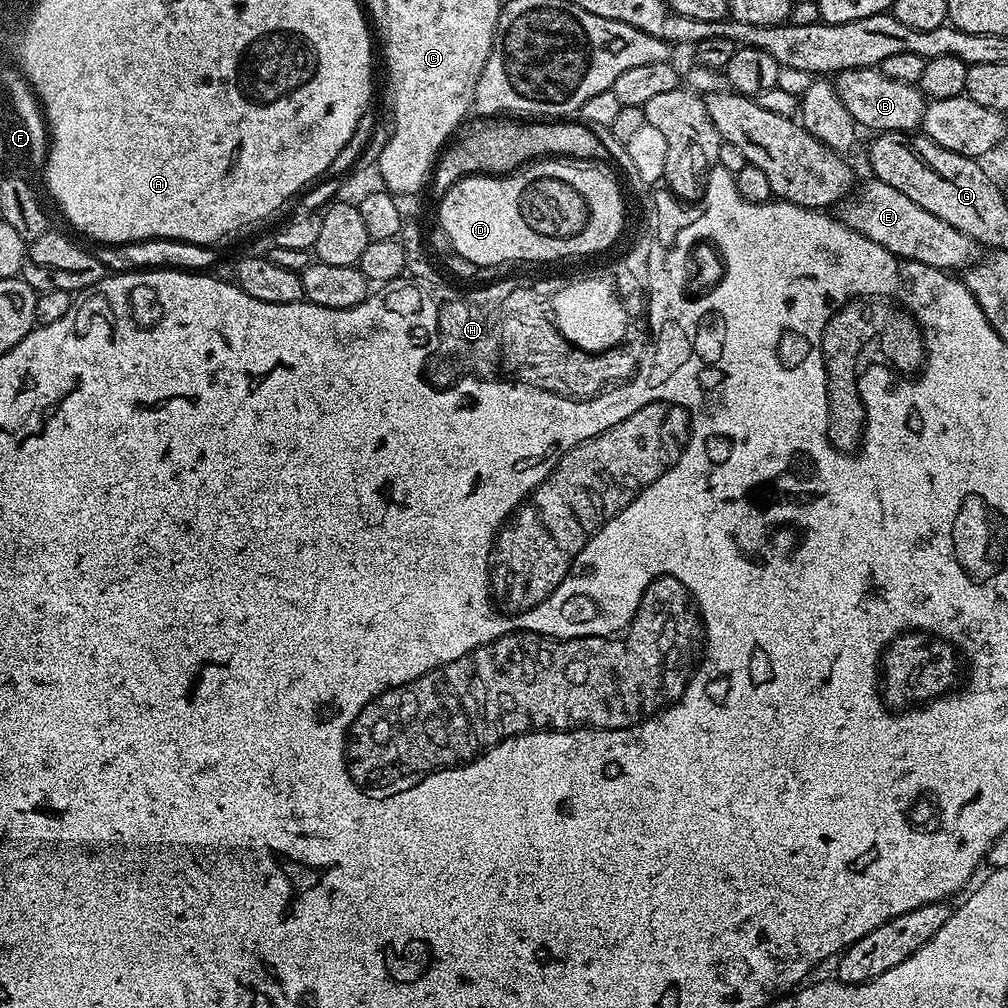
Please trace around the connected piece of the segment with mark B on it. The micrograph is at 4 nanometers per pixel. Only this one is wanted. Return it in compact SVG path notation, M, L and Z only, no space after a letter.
M879 67L851 68L845 72L837 72L834 76L836 93L842 98L842 106L850 110L854 122L861 129L869 128L869 133L902 132L912 134L920 128L926 97L919 87L906 82L894 82L894 78L886 78Z

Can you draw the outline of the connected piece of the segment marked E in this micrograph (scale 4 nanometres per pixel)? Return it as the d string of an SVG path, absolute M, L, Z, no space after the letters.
M868 178L860 189L857 187L854 194L839 205L838 210L838 218L850 226L850 230L870 238L870 242L878 242L878 246L903 260L922 262L926 266L945 270L964 270L982 256L981 245L974 238L962 234L962 230L954 230L954 226L930 214L930 210L922 210L922 206L910 202L910 198L894 190L894 186L875 178Z

